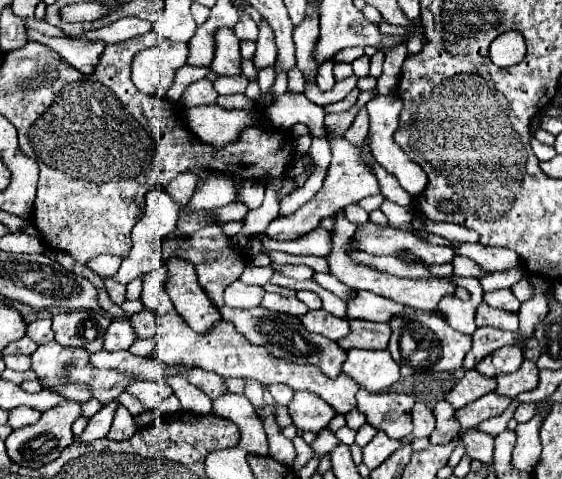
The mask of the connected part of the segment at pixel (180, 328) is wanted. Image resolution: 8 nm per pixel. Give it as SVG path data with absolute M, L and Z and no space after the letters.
M172 310L164 316L156 316L156 322L158 322L158 332L156 332L154 358L158 358L164 364L196 366L196 368L212 370L212 372L220 374L222 378L254 378L264 386L282 382L282 384L290 386L292 390L310 390L310 392L318 394L322 400L326 400L338 414L340 414L340 410L356 408L354 394L358 390L358 384L352 378L348 378L344 372L338 378L328 378L320 372L320 368L316 368L312 364L294 364L284 358L274 358L264 348L248 344L248 340L244 340L244 336L240 336L240 332L236 332L236 328L232 328L232 324L228 324L224 320L216 326L216 332L212 332L208 336L200 336L198 332L192 332L192 328L188 328L188 324L184 324L184 320L180 318L180 314L176 310Z

